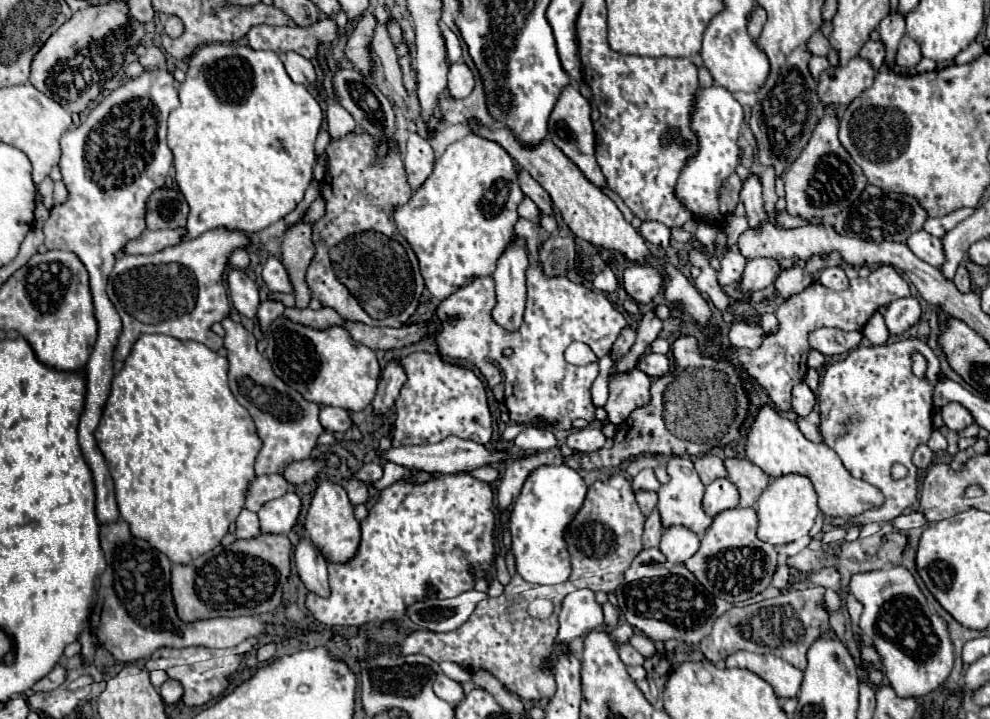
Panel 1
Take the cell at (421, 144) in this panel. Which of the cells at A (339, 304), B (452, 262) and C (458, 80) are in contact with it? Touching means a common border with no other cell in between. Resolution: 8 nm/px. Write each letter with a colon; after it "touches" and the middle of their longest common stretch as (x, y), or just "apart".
A: touches (405, 171)
B: touches (426, 178)
C: apart

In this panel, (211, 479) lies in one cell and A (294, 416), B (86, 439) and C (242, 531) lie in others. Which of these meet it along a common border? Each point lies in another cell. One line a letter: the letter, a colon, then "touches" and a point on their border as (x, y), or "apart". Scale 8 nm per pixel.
A: touches (248, 413)
B: touches (100, 449)
C: touches (236, 516)

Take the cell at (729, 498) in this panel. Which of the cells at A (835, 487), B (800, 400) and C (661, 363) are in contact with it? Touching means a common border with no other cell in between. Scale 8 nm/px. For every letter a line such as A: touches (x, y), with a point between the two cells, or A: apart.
A: apart
B: apart
C: apart

